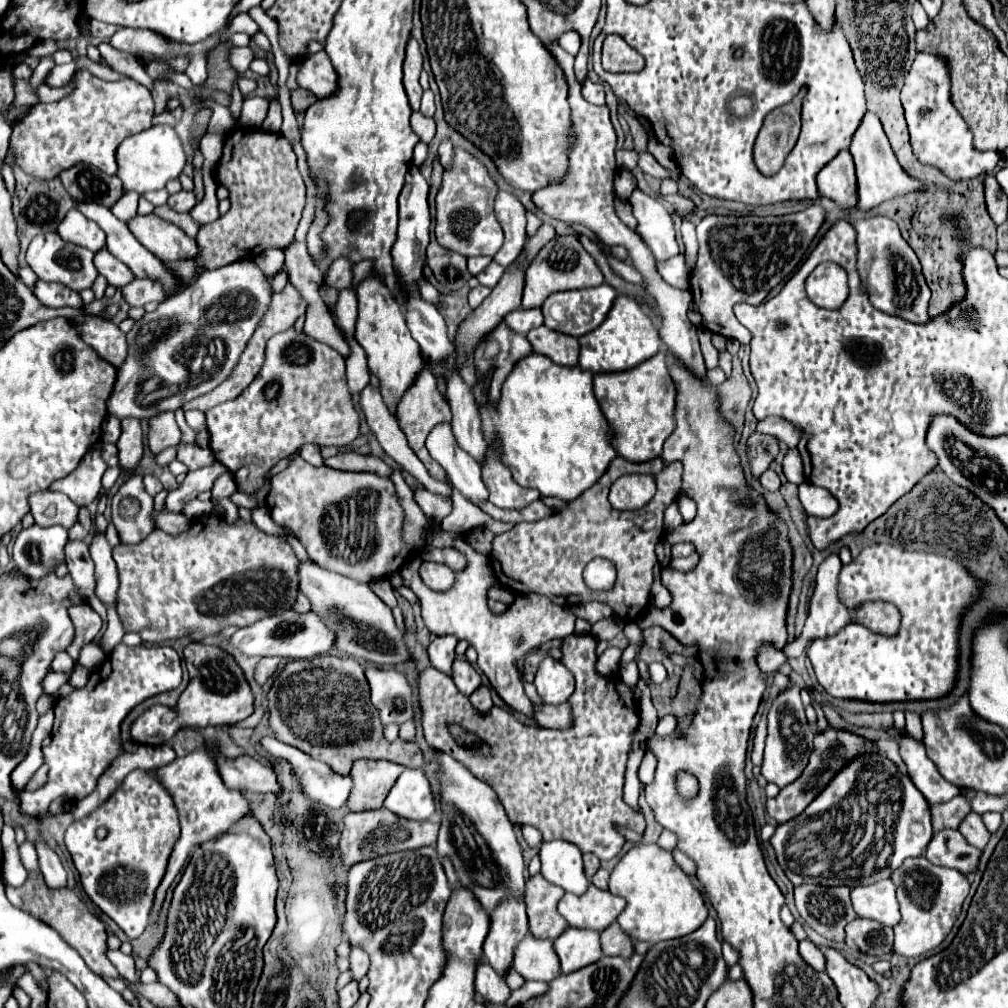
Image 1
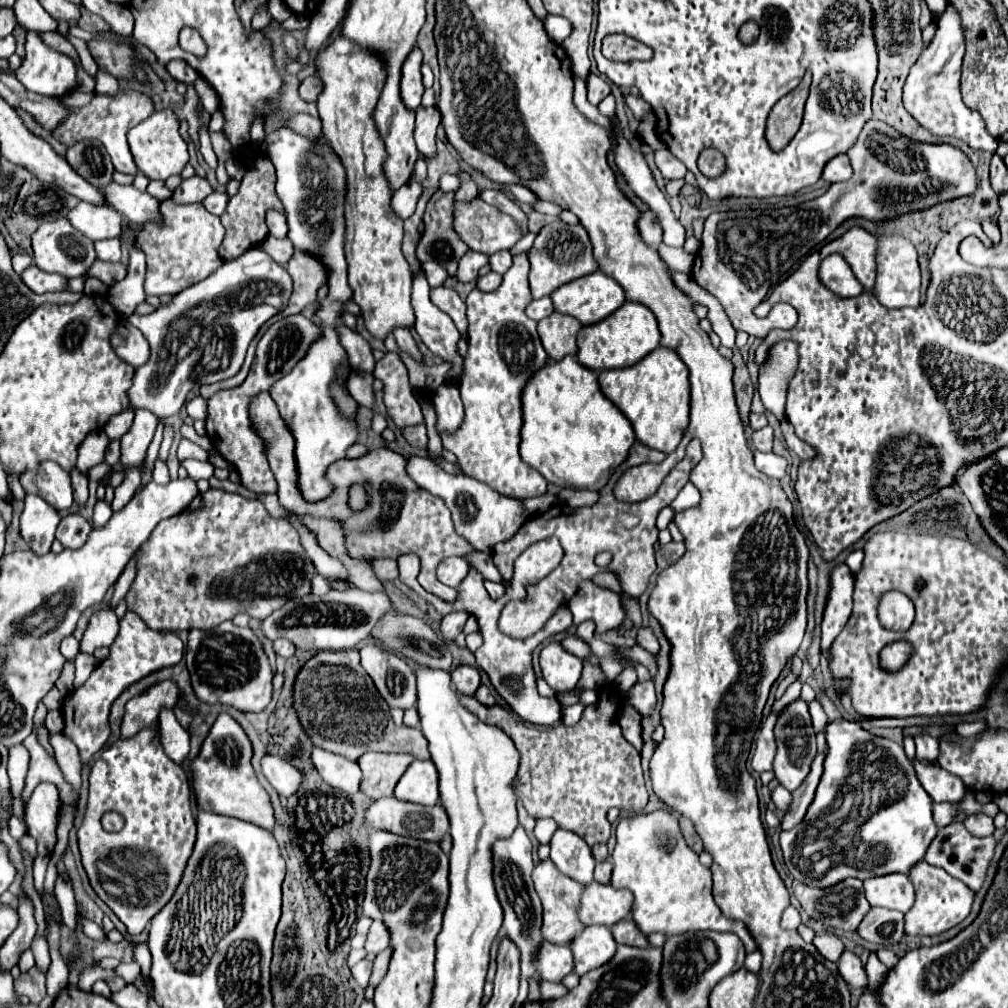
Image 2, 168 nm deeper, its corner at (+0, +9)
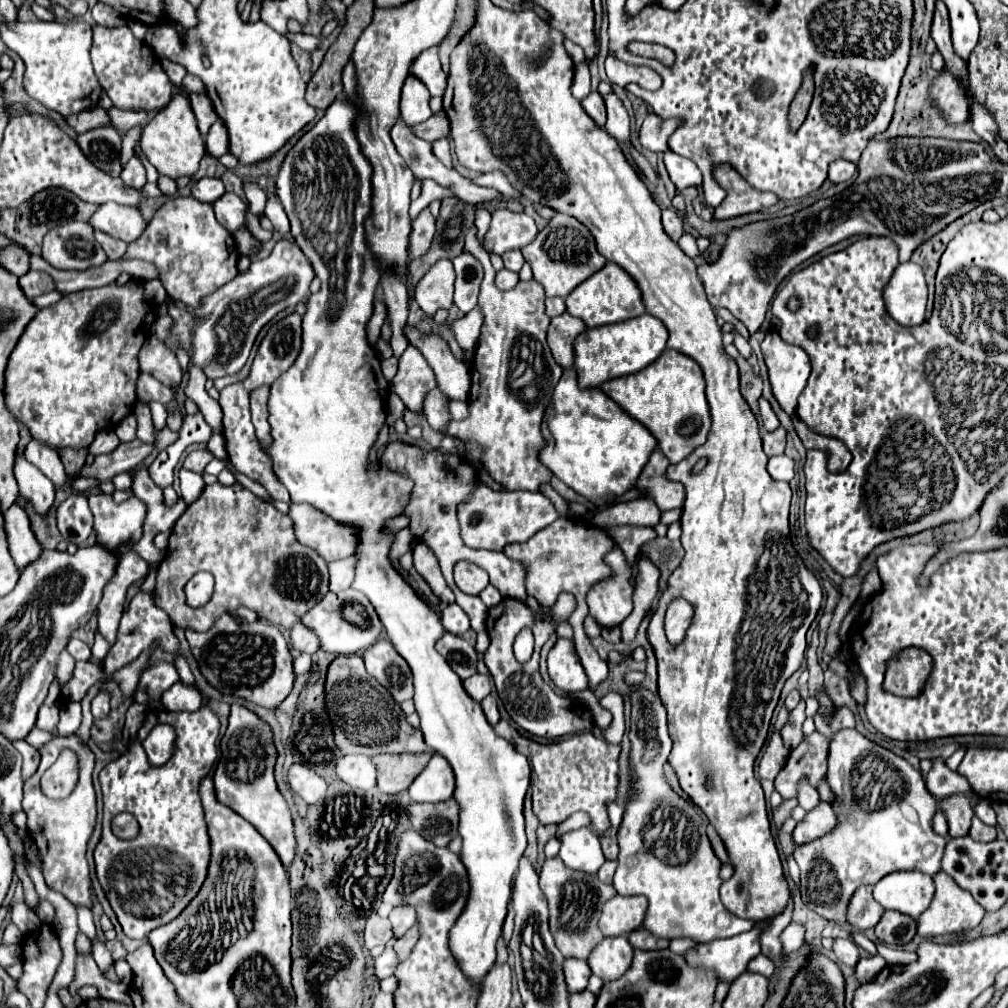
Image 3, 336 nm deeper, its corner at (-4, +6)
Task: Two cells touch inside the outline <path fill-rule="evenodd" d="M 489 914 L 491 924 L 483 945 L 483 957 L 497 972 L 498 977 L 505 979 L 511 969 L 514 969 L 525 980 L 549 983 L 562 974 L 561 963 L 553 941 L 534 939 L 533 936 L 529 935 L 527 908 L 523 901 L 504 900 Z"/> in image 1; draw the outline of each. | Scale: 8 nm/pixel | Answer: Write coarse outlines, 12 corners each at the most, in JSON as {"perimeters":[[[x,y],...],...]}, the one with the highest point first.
{"perimeters":[[[504,900],[489,914],[483,957],[497,976],[513,969],[529,935],[523,901]],[[527,935],[513,969],[525,980],[562,974],[553,941]]]}

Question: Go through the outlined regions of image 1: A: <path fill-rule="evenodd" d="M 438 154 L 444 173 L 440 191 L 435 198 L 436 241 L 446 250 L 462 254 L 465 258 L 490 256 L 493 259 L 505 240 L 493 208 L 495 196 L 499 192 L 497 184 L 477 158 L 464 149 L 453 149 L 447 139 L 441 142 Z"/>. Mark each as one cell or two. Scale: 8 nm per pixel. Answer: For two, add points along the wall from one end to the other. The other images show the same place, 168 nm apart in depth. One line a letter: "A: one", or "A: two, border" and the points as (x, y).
A: two, border (454, 149), (450, 167), (444, 171)

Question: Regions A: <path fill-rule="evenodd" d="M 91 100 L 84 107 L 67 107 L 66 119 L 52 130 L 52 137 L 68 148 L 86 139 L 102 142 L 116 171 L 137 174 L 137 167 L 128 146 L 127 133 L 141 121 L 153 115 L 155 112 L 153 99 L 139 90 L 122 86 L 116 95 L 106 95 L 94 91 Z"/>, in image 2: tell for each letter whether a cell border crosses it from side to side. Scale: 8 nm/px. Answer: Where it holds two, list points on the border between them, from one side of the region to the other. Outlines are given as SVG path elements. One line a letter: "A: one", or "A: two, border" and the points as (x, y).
A: one

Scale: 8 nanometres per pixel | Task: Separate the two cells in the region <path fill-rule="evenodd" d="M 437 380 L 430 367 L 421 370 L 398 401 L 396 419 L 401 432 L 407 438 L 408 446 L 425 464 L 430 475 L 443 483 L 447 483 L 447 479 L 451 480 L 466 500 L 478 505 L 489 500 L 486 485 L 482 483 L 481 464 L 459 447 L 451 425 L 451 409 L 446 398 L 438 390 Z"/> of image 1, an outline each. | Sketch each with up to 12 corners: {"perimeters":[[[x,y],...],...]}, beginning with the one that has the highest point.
{"perimeters":[[[427,366],[398,401],[396,419],[430,475],[447,483],[430,456],[431,428],[451,423],[451,409]],[[451,423],[425,446],[466,500],[489,500],[481,464],[459,447]]]}

